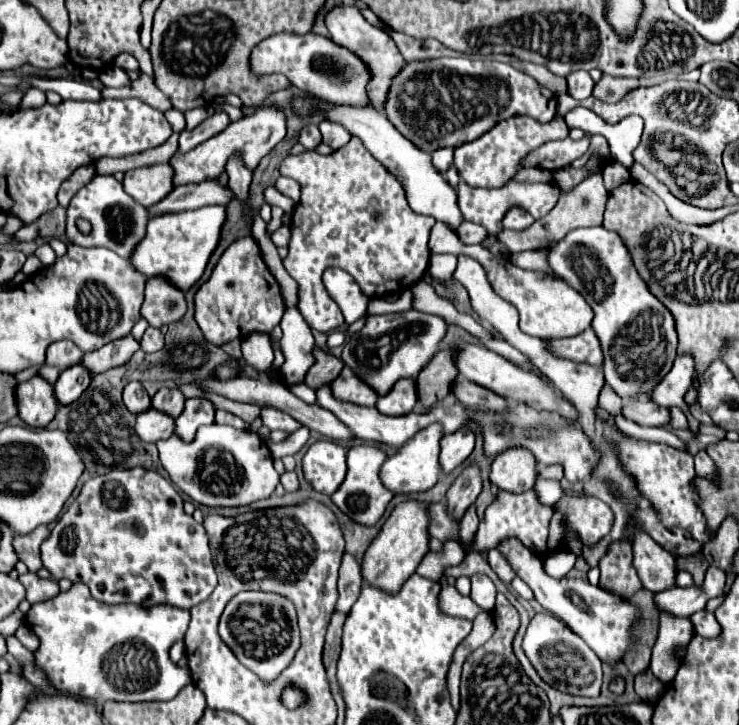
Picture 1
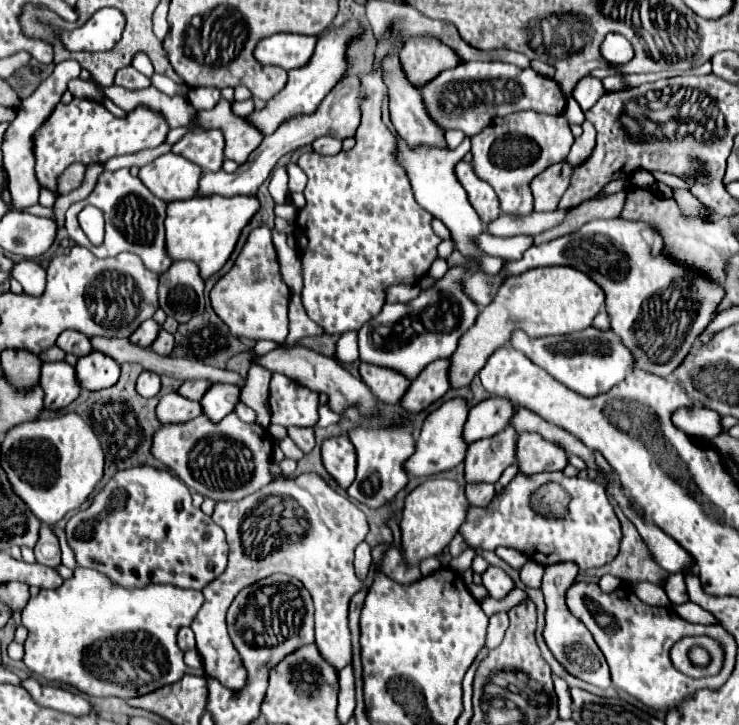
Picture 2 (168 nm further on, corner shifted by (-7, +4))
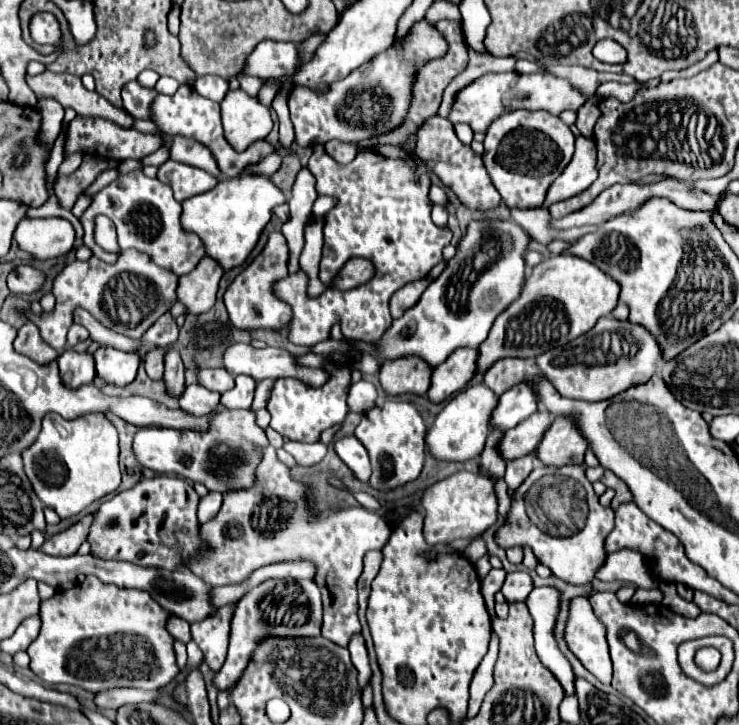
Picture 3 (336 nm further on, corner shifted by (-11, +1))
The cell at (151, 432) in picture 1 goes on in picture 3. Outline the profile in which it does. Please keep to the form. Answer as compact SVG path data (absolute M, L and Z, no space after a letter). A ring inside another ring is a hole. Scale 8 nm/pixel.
M195 383L189 385L179 397L179 409L193 417L203 417L209 415L219 405L219 397L221 397L219 393L211 393Z

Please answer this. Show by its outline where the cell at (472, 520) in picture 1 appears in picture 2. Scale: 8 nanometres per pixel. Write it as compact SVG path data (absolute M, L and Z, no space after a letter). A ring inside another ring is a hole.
M489 482L467 484L465 494L473 506L487 506L491 502L491 498L495 496L495 484L489 484Z

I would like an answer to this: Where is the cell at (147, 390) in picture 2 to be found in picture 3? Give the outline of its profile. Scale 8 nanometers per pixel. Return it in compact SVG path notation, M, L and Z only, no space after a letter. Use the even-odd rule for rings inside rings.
M151 349L145 357L145 371L153 381L163 379L163 355L165 355L163 349Z

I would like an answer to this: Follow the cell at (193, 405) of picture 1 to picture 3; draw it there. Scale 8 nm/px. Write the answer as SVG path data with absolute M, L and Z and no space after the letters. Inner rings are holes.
M237 375L235 387L221 393L221 405L225 409L249 409L253 403L253 391L255 391L255 381L251 377Z

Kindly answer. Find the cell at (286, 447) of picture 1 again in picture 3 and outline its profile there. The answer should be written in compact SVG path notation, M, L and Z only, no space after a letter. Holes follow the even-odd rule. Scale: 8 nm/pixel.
M359 381L349 391L347 407L351 413L367 413L369 409L375 407L375 401L377 401L375 385L367 383L367 381Z

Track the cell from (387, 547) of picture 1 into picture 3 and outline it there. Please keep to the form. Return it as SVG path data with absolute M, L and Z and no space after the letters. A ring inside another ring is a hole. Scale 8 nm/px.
M469 471L455 473L427 487L423 491L419 507L425 519L423 535L427 539L427 545L451 543L455 539L475 539L497 521L497 497L493 483L487 477Z

